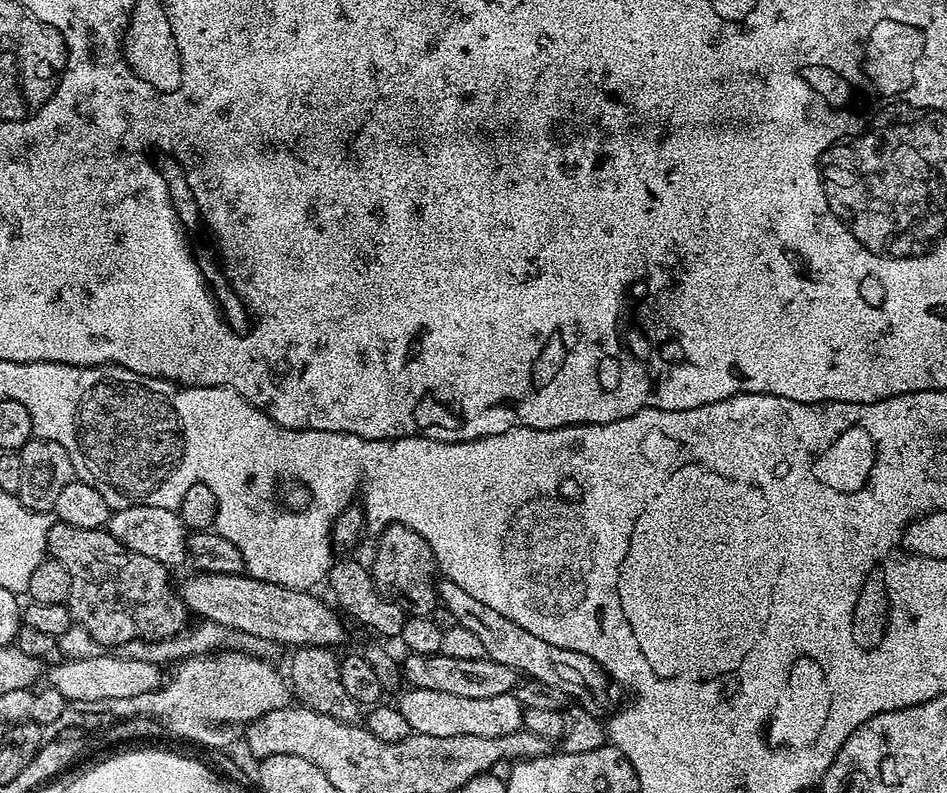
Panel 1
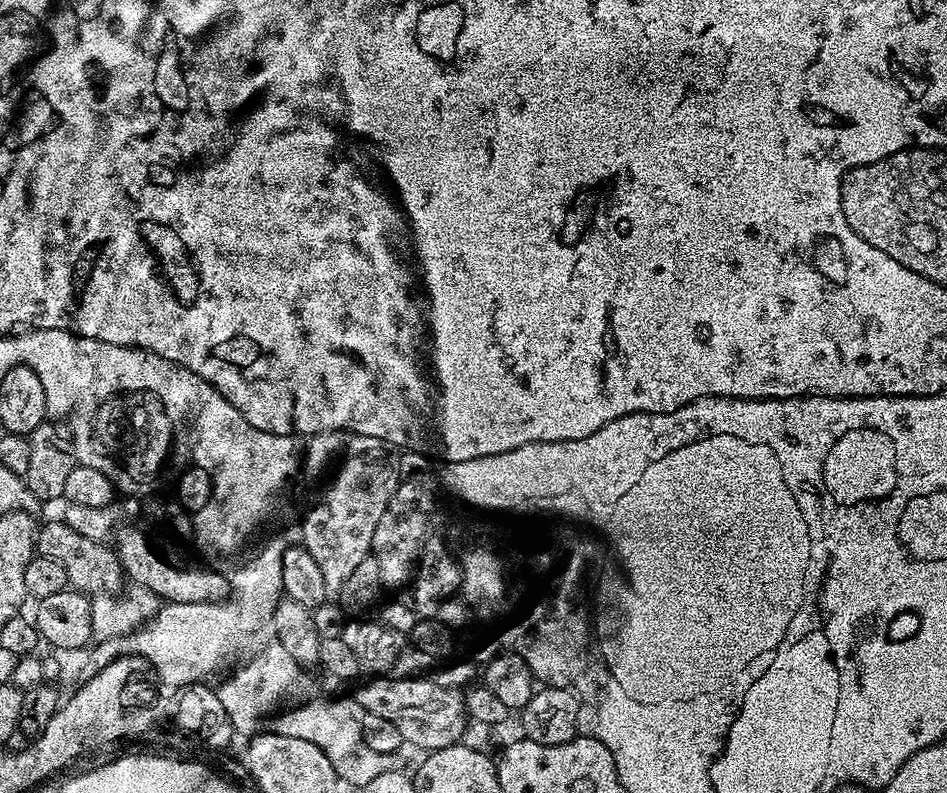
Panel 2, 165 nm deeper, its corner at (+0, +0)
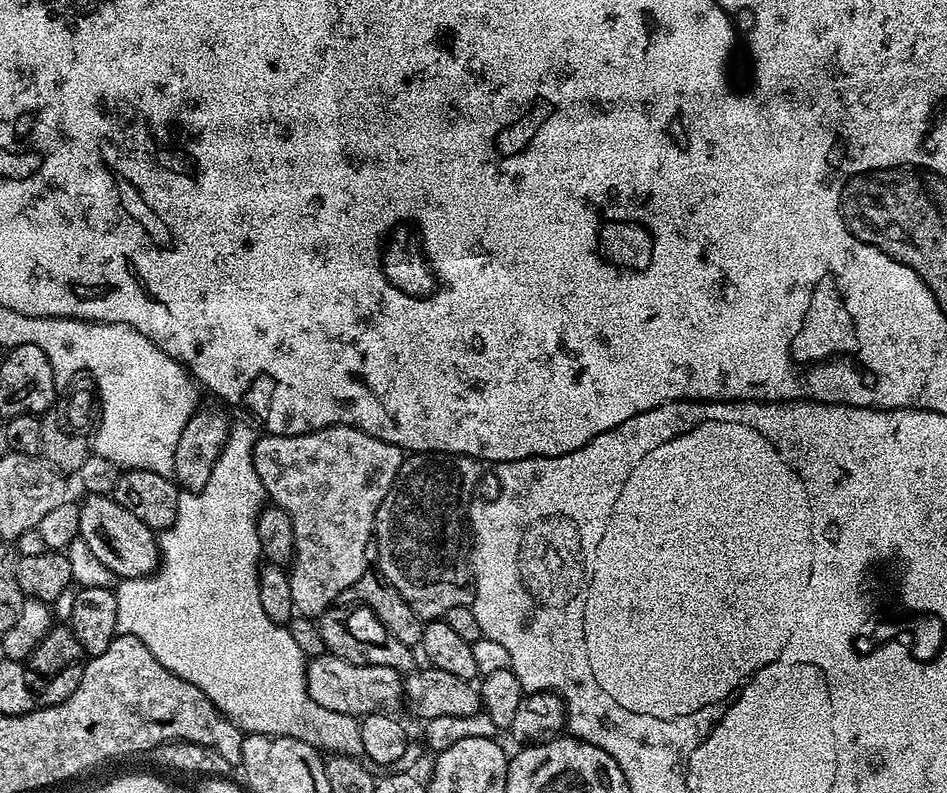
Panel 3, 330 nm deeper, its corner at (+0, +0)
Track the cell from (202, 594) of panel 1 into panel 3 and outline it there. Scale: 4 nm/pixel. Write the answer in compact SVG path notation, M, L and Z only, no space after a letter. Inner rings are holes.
M88 494L83 498L85 499L84 502L82 501L79 505L78 537L83 542L86 542L87 546L90 546L91 553L120 580L133 580L139 576L151 576L160 567L160 545L157 533L148 528L146 522L141 522L139 518L134 518L134 514L130 514L130 510L126 510L123 506L118 506L118 502L112 499L111 495L93 496Z

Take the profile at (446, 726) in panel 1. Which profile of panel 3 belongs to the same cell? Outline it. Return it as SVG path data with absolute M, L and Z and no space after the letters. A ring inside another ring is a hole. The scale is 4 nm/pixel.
M331 654L309 659L307 666L308 696L314 702L318 702L318 706L326 710L334 710L334 714L363 718L369 716L371 712L396 710L396 707L402 704L405 681L401 673L396 672L390 666L351 664Z

